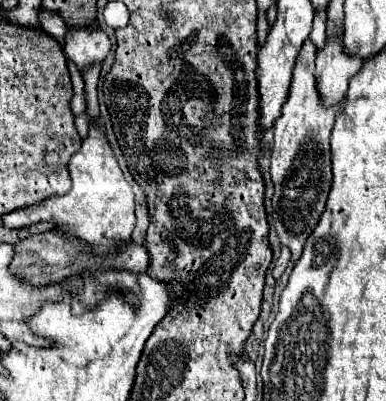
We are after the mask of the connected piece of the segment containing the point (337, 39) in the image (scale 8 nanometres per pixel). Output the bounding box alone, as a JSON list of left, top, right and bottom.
[317,35,361,105]

